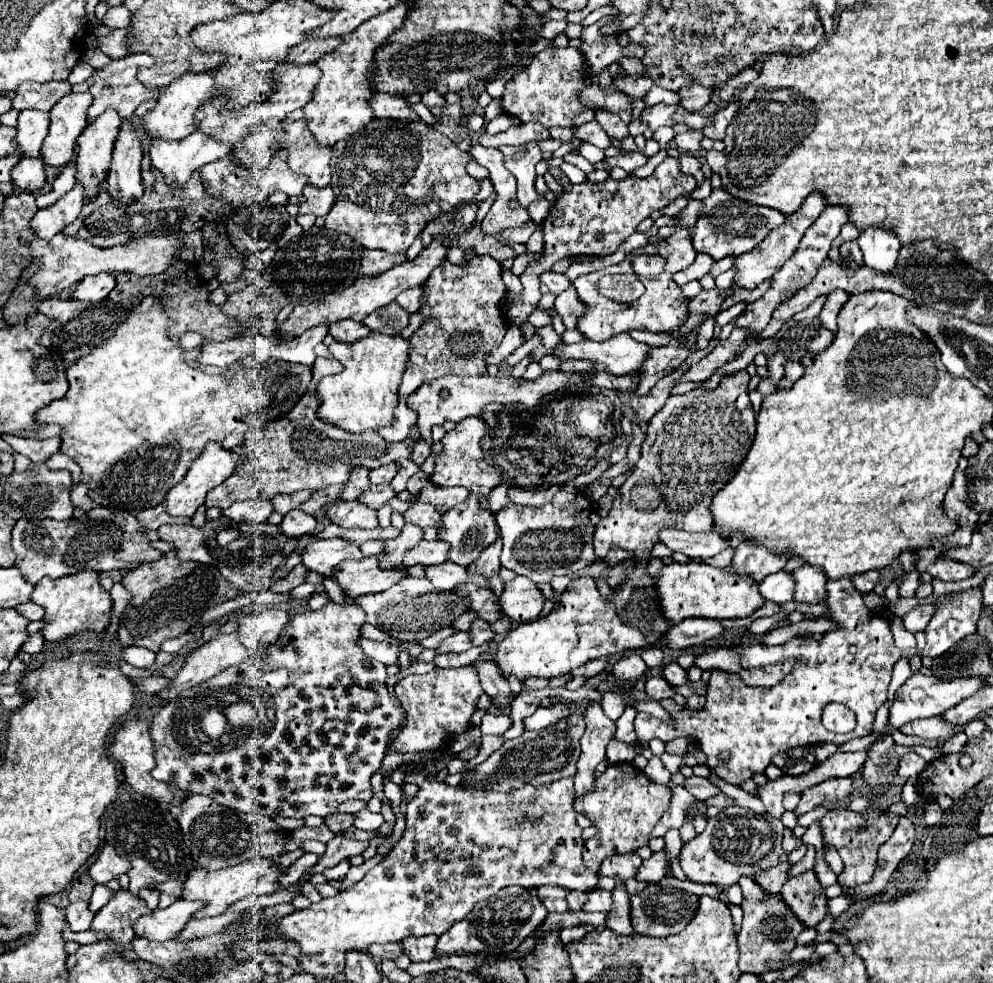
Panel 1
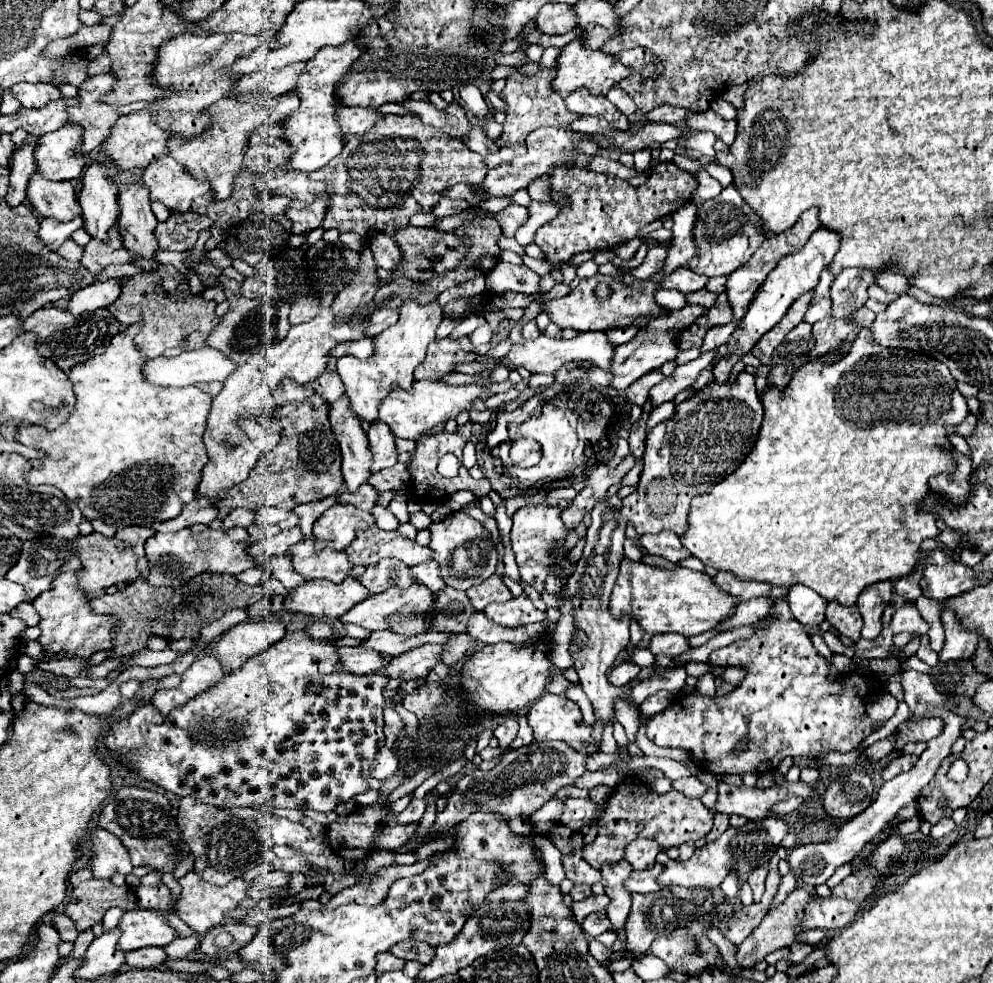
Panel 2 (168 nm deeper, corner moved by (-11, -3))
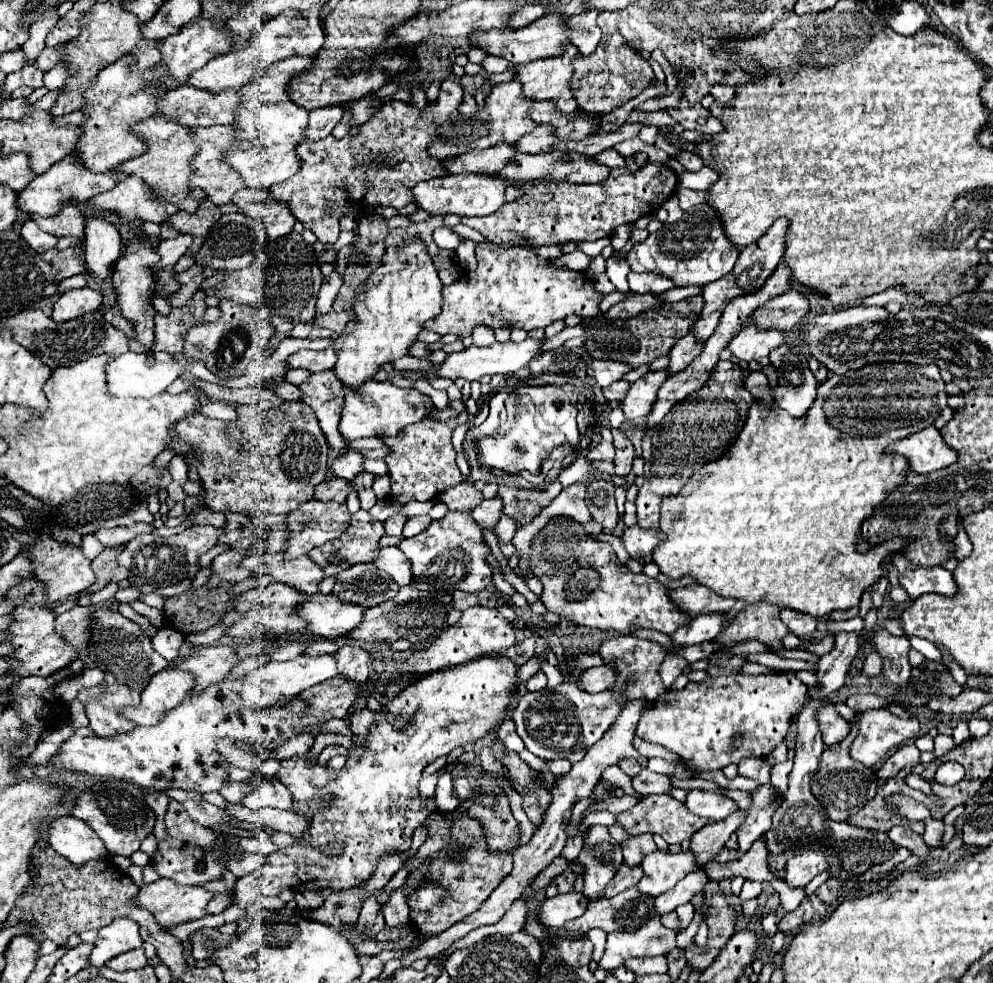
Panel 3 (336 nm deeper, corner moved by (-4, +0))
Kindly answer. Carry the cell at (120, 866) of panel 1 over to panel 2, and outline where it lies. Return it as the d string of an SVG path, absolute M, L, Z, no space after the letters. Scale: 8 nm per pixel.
M98 828L92 834L92 856L88 864L94 878L110 878L116 872L132 872L132 862L124 844L118 838L114 838L114 834L102 828Z

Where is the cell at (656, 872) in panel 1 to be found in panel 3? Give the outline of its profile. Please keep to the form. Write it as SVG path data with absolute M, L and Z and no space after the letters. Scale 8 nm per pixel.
M623 865L615 873L615 877L609 881L609 885L605 889L605 897L613 897L613 895L617 895L629 887L635 887L639 881L641 881L641 865L637 865L637 867Z

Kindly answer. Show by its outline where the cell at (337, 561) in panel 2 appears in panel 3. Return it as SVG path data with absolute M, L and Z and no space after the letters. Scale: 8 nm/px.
M283 551L277 553L261 553L245 557L241 567L249 569L253 575L271 575L275 581L287 583L307 595L319 591L319 583L323 579L321 567L313 563L309 557L285 559Z

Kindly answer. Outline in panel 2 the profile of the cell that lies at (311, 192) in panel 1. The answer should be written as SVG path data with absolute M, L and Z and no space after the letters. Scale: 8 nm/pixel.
M328 196L316 198L314 202L292 200L288 204L288 208L300 208L300 210L292 210L292 212L284 212L284 216L292 222L292 234L302 234L302 232L310 232L310 230L318 228L324 218L326 204L328 204Z

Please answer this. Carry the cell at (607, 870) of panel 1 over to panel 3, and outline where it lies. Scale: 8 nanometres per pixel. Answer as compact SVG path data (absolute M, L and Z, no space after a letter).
M637 835L637 837L629 837L621 843L621 851L623 851L623 859L629 867L635 867L641 863L641 859L653 851L657 851L653 835Z

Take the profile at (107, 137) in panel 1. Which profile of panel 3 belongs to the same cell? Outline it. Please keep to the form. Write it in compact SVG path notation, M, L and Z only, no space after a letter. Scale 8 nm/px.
M87 217L85 221L85 263L87 271L105 279L113 263L121 255L121 237L115 225L101 217Z

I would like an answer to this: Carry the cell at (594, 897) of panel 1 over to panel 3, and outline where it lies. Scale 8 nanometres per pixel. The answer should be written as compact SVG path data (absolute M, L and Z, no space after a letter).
M573 891L567 895L557 895L543 903L541 921L551 929L561 929L567 921L577 919L581 913L585 913L587 905L589 899L585 899L583 893Z

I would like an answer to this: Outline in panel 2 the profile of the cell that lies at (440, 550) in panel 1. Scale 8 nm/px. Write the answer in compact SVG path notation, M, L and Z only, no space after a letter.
M370 526L368 530L358 530L352 544L344 548L348 560L354 566L370 566L378 564L382 558L398 558L408 566L416 562L430 560L426 546L416 544L414 540L402 536L398 530L384 532L378 526Z

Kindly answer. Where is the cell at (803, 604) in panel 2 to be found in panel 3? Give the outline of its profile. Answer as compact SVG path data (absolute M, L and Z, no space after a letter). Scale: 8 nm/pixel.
M789 609L781 611L781 619L789 627L789 631L797 637L809 637L817 627L817 619L813 619L813 615L801 615Z

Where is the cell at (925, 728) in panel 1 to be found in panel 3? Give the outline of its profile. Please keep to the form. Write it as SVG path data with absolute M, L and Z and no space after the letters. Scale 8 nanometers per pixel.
M867 709L859 717L859 735L851 745L851 757L865 767L875 767L887 751L913 737L919 737L917 719L899 719L885 709Z

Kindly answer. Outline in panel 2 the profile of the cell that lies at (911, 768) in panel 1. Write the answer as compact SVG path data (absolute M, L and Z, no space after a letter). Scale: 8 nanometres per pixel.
M900 754L900 756L896 756L896 758L890 762L890 766L882 772L882 780L892 780L892 778L898 776L900 772L910 770L916 762L918 762L918 756L916 756L916 754Z

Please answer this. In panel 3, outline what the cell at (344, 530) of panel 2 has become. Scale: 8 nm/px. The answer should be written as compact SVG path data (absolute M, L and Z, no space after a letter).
M317 499L303 503L285 519L291 533L285 555L289 559L309 555L313 547L321 547L323 543L341 537L349 527L349 521L351 513L343 503L323 503Z

